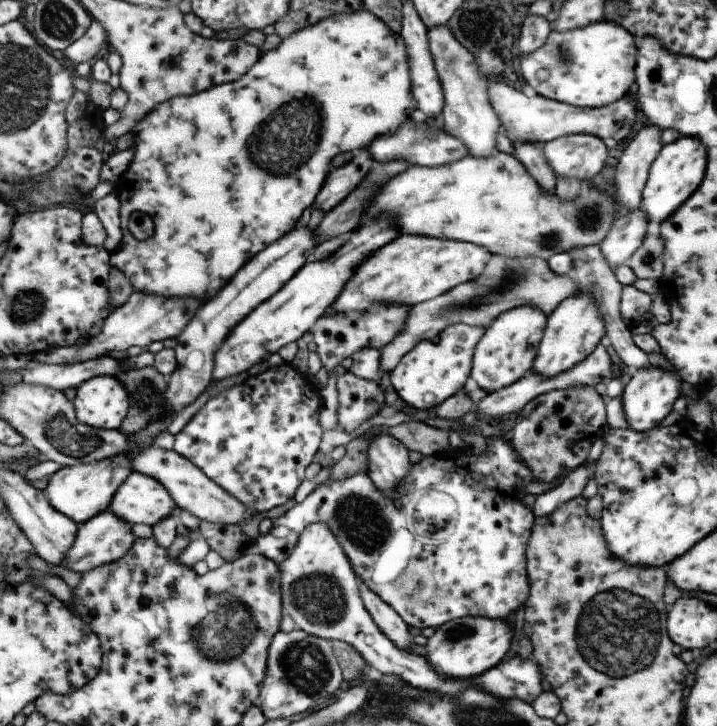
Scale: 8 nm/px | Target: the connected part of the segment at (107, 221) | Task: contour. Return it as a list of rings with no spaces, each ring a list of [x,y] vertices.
[[[114,190],[108,193],[108,196],[97,200],[91,208],[106,230],[104,248],[110,252],[116,251],[122,242],[123,227],[120,207],[120,200],[118,200]]]

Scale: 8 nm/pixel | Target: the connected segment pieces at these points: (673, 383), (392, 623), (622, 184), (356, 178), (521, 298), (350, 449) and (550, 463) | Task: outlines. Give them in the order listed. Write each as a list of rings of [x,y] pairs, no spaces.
[[[648,366],[633,370],[631,380],[624,387],[622,406],[628,427],[638,432],[646,432],[651,428],[658,427],[660,422],[672,412],[673,404],[682,396],[683,384],[681,378],[672,370],[664,370],[660,366]]]
[[[359,583],[362,602],[376,623],[376,626],[384,632],[384,636],[394,642],[400,650],[412,653],[414,637],[410,634],[409,626],[398,616],[398,612],[380,600],[378,594],[374,594],[366,584]]]
[[[654,124],[642,128],[620,155],[616,166],[614,194],[626,211],[636,210],[643,199],[650,166],[662,148],[662,130]]]
[[[362,152],[348,166],[334,168],[328,174],[322,190],[316,195],[314,206],[320,208],[322,212],[332,210],[338,202],[342,202],[362,182],[362,178],[370,172],[370,166],[372,166],[370,154]]]
[[[492,255],[484,270],[474,280],[459,284],[436,298],[410,307],[404,330],[388,342],[380,351],[380,370],[391,372],[402,357],[420,341],[436,339],[436,336],[450,325],[464,323],[468,326],[487,327],[500,314],[520,306],[534,306],[549,315],[562,300],[576,296],[578,285],[568,274],[558,276],[548,268],[548,261],[534,256],[508,258]]]
[[[361,436],[351,440],[346,446],[346,454],[332,467],[329,478],[332,480],[342,480],[348,476],[358,473],[366,473],[369,470],[368,437]]]
[[[568,388],[568,390],[553,390],[536,398],[524,405],[517,413],[517,421],[509,433],[509,439],[514,450],[521,456],[522,462],[532,470],[534,481],[552,485],[556,488],[564,480],[563,471],[568,475],[588,458],[591,446],[596,440],[602,438],[607,429],[607,411],[603,397],[595,388]]]

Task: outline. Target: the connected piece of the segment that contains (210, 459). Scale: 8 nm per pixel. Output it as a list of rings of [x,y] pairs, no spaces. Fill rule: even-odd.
[[[291,363],[269,367],[210,398],[184,428],[175,434],[173,449],[200,468],[228,494],[244,502],[244,506],[254,510],[254,513],[265,514],[294,497],[296,488],[305,479],[304,470],[314,462],[323,435],[318,416],[320,394],[321,389],[311,378],[298,372]]]

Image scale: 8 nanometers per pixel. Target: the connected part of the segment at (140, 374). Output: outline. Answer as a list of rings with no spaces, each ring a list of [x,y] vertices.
[[[156,367],[132,369],[128,374],[115,376],[124,384],[128,392],[128,414],[122,421],[120,430],[126,435],[146,428],[150,422],[164,420],[168,416],[166,406],[166,386],[169,379]]]

